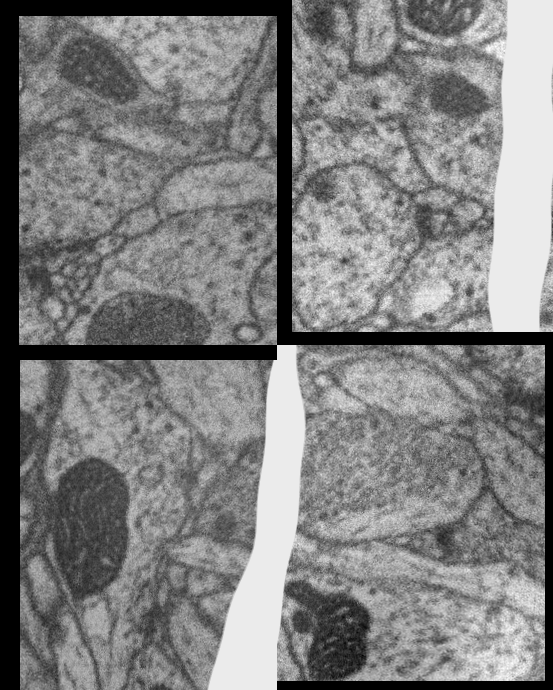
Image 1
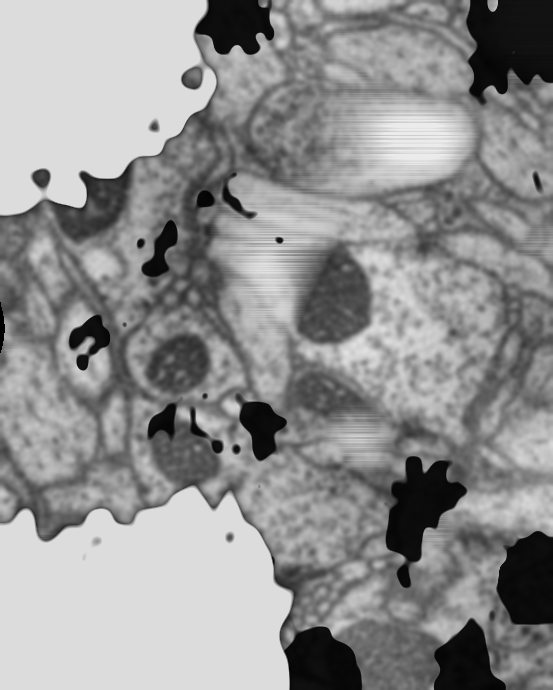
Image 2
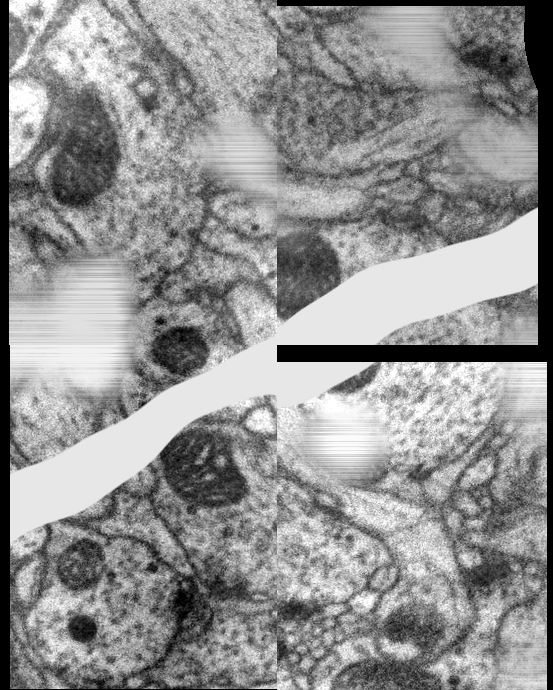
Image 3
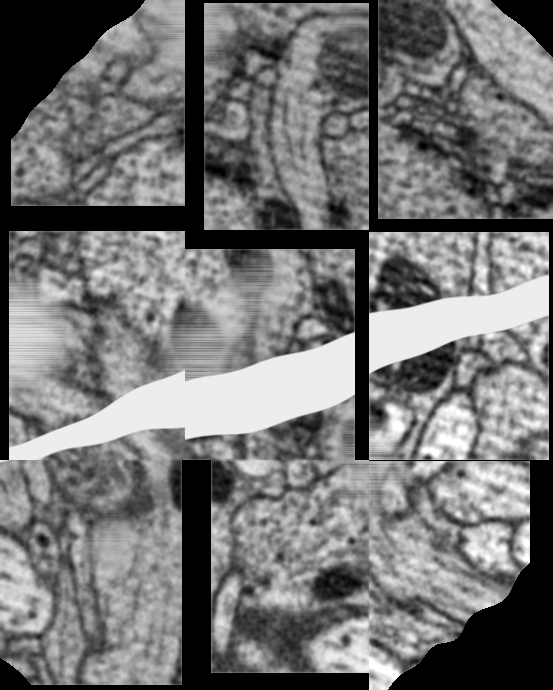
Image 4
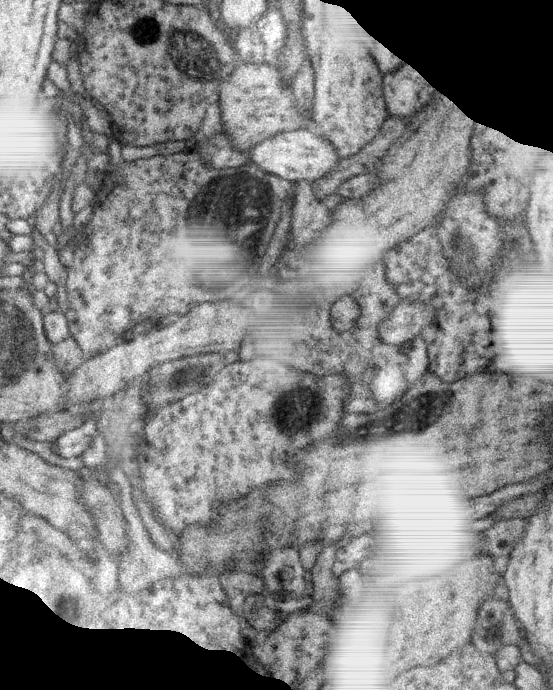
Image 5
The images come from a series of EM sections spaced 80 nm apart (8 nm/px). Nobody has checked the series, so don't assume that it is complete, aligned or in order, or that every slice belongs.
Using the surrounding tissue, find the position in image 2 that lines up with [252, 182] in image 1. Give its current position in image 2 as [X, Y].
[487, 511]

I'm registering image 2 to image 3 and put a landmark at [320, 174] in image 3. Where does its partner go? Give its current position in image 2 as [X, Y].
[345, 188]

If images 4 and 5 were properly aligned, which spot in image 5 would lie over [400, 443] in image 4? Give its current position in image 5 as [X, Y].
[326, 208]

